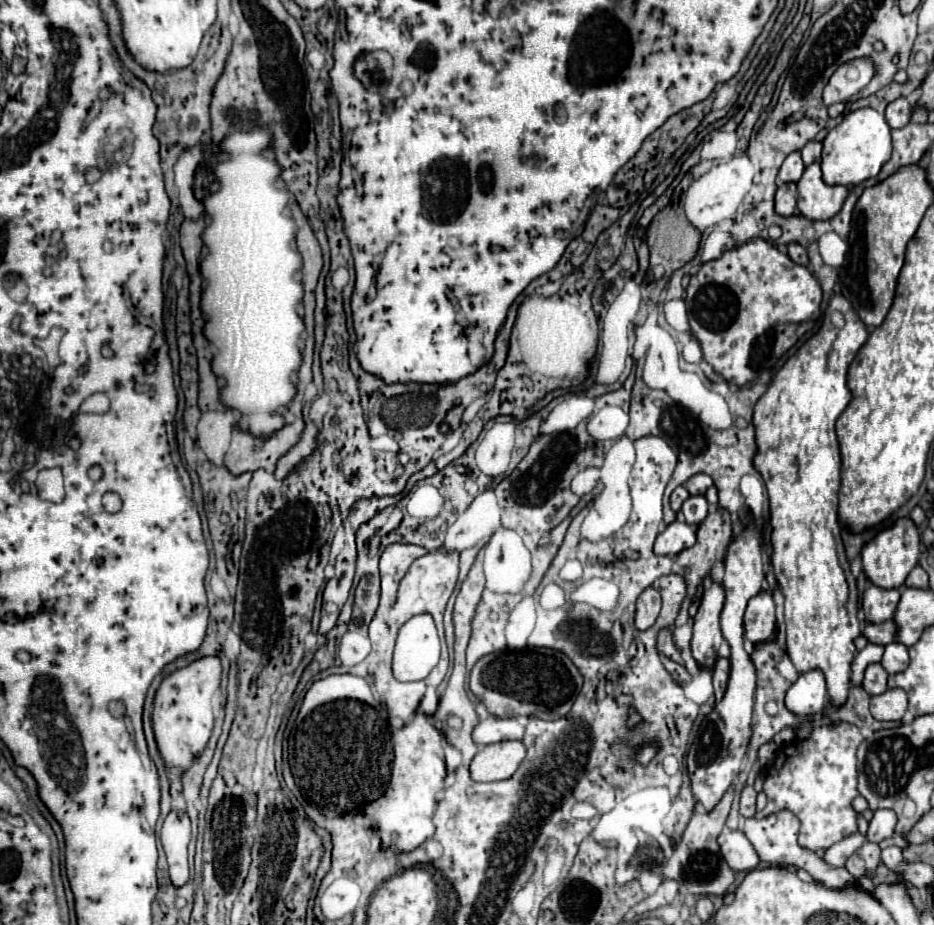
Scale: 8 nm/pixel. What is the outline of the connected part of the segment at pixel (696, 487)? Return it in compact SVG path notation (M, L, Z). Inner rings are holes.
M698 473L698 475L690 477L690 481L686 481L684 487L688 489L690 495L704 495L706 489L712 487L712 481L710 481L710 477L706 477L704 473Z

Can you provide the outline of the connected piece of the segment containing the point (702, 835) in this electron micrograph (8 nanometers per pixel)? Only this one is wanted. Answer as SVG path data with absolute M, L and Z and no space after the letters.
M730 785L726 795L716 803L716 807L712 811L696 811L682 835L682 841L678 843L674 855L670 857L670 861L666 865L652 865L652 873L670 877L670 879L678 879L684 885L686 893L692 893L696 897L726 895L734 883L734 871L722 859L716 837L720 835L720 831L724 827L732 799L734 799L734 785Z

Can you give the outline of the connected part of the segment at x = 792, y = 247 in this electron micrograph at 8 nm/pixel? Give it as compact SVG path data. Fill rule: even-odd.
M790 243L788 245L788 257L798 263L798 265L808 265L808 255L806 255L806 249L798 243Z

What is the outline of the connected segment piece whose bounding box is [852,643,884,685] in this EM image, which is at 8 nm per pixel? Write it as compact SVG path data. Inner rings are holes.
M868 643L862 651L858 651L858 655L854 657L854 663L852 663L852 683L854 685L862 683L864 669L870 663L878 663L882 659L882 653L884 653L884 647L882 645L874 645L874 643Z

